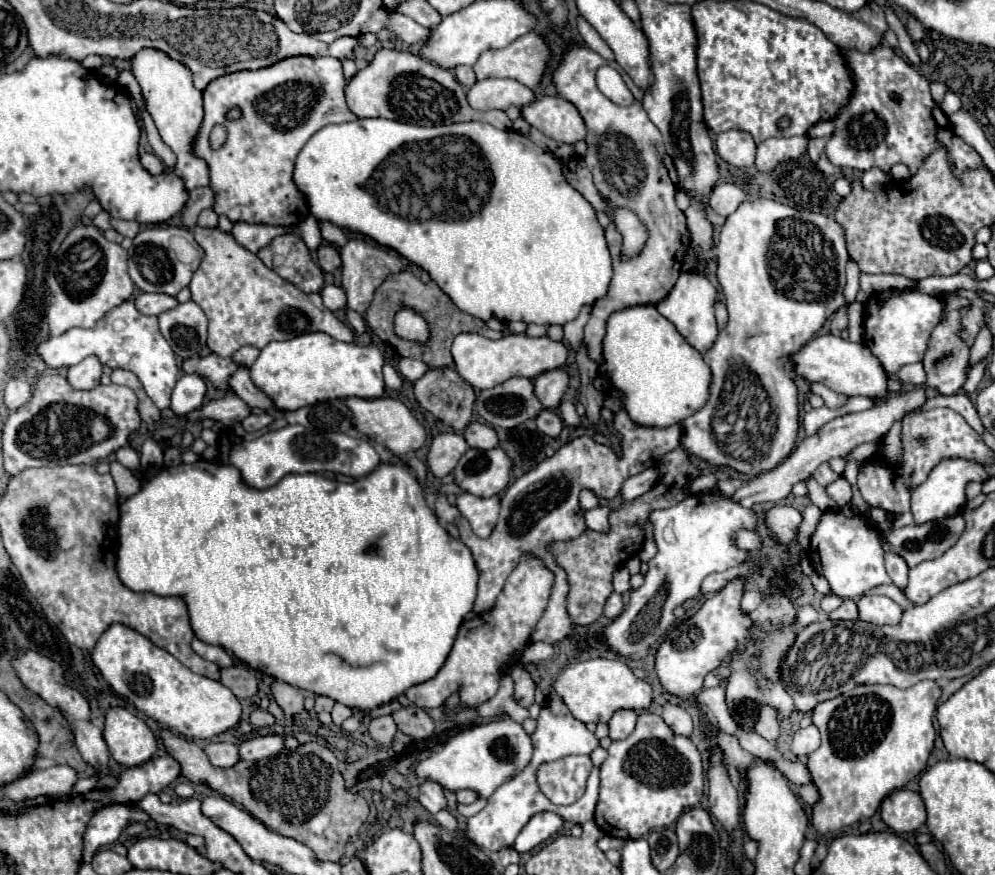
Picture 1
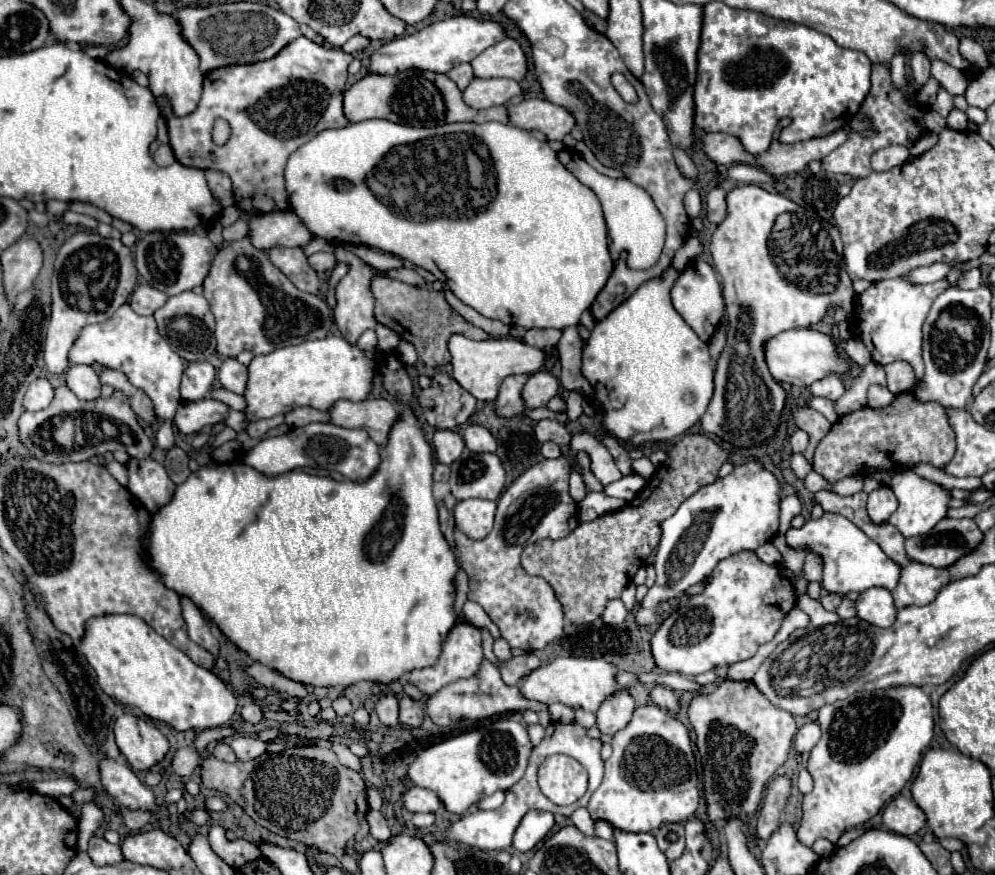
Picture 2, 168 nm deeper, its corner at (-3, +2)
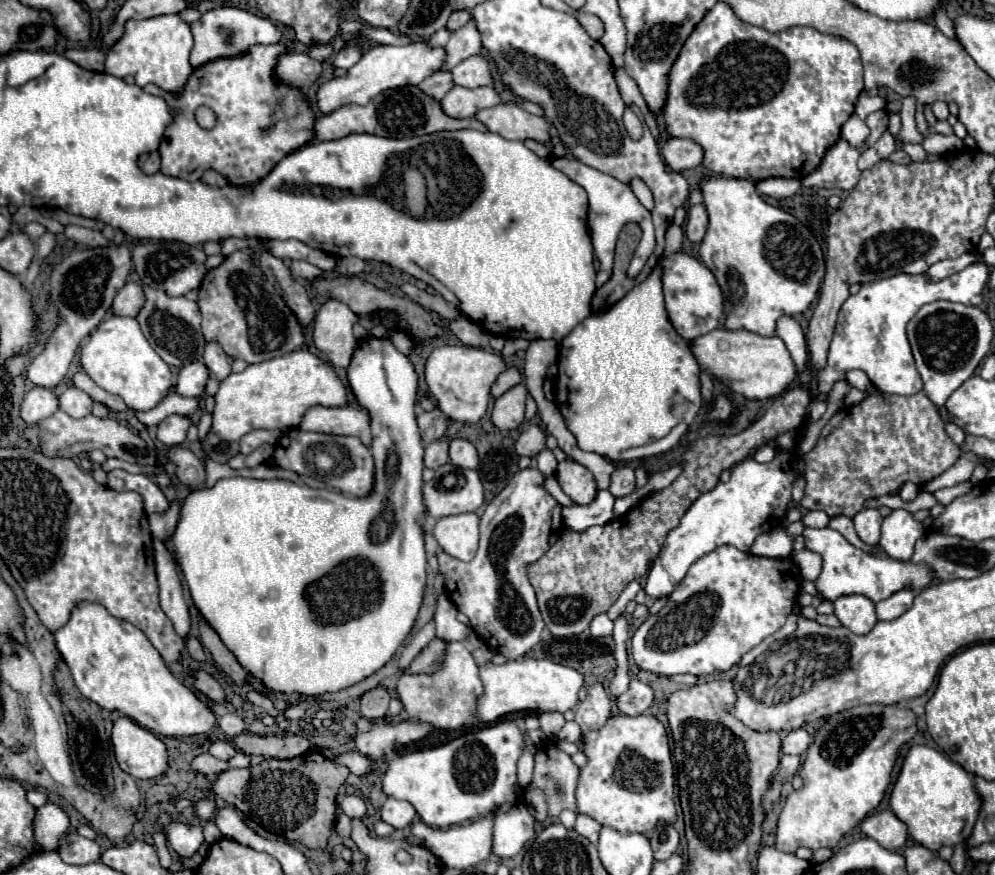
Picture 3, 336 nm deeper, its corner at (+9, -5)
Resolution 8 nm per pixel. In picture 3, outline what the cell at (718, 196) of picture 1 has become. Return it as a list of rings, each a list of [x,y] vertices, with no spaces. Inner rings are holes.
[[[694,205],[688,211],[688,219],[686,219],[686,237],[692,243],[700,243],[704,239],[708,227],[708,213],[704,209],[704,205]]]

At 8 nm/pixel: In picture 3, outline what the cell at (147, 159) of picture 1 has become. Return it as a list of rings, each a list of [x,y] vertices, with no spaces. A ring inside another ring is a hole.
[[[154,151],[154,153],[148,155],[146,163],[142,165],[142,171],[144,171],[146,175],[154,175],[154,173],[160,171],[160,155],[158,155],[158,151]]]

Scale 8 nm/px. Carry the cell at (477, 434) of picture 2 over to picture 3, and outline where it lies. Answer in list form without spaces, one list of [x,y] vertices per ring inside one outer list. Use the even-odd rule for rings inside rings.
[[[452,439],[450,441],[450,463],[462,469],[476,469],[478,467],[476,447],[464,439]]]

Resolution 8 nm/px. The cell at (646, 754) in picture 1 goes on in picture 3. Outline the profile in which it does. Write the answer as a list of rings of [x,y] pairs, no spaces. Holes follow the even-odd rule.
[[[616,715],[600,729],[584,733],[582,751],[586,765],[580,767],[576,805],[600,825],[616,827],[620,833],[646,833],[658,821],[674,823],[674,767],[664,725],[652,715]]]

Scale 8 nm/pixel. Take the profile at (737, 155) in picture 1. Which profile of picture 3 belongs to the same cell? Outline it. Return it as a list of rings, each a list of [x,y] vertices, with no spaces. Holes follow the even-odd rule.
[[[668,139],[662,145],[660,155],[672,171],[684,171],[700,165],[704,151],[700,151],[700,147],[692,143],[692,139]]]

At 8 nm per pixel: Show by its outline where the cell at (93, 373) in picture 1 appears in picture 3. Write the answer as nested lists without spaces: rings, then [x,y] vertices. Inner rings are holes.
[[[72,385],[60,395],[60,409],[66,411],[74,419],[82,419],[82,417],[90,415],[92,403],[94,401],[84,391],[80,391],[80,389],[72,387]]]

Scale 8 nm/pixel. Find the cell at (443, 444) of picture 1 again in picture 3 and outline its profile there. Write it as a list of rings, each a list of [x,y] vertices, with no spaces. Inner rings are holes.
[[[438,439],[430,445],[426,445],[424,451],[424,465],[430,469],[436,469],[440,465],[448,463],[448,441],[446,439]]]

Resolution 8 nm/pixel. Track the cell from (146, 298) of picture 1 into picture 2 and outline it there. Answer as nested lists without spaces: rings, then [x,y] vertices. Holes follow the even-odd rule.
[[[142,284],[132,292],[128,302],[130,302],[132,310],[138,314],[154,314],[158,308],[162,308],[166,304],[166,300],[168,300],[168,296],[164,292]]]

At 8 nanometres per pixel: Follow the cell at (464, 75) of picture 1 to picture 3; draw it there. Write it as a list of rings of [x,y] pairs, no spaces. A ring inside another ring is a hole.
[[[442,71],[432,73],[430,77],[426,77],[426,79],[418,85],[420,91],[424,91],[424,93],[430,95],[430,97],[434,97],[436,101],[440,101],[440,99],[448,93],[450,87],[454,87],[452,75],[450,75],[450,73],[442,73]]]

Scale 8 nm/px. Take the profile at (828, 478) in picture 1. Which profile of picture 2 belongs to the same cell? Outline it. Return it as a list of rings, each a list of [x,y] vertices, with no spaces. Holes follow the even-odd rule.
[[[900,394],[886,410],[860,408],[852,414],[840,416],[832,430],[818,444],[814,454],[814,470],[828,482],[836,482],[850,474],[866,470],[906,470],[918,462],[944,468],[956,450],[954,432],[944,416],[944,406],[936,402],[920,404],[910,394]]]

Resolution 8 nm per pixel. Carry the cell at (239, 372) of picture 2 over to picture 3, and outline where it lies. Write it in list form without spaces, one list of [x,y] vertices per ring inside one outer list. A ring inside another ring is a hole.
[[[206,341],[204,363],[210,369],[210,375],[216,377],[218,381],[222,381],[222,379],[226,379],[230,375],[230,359],[222,351],[222,347],[220,347],[218,341]]]

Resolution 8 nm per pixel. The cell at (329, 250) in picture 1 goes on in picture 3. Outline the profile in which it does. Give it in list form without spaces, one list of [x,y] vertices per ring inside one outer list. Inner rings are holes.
[[[292,261],[290,273],[292,273],[294,279],[308,279],[308,281],[312,281],[312,279],[322,275],[322,271],[318,267],[310,265],[308,261]]]

